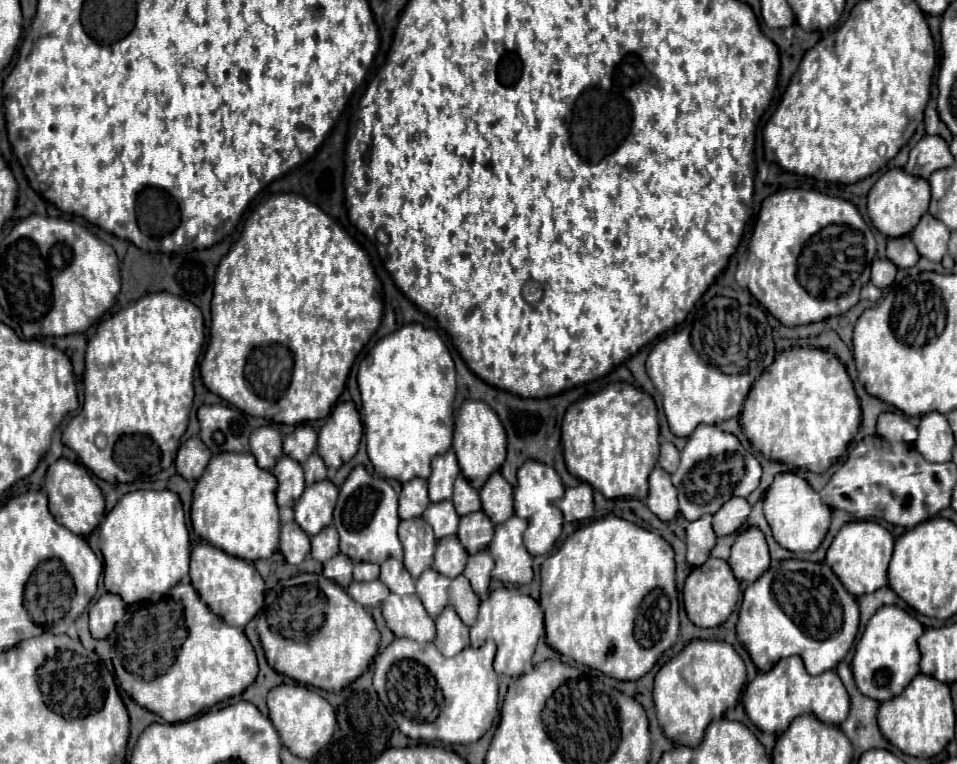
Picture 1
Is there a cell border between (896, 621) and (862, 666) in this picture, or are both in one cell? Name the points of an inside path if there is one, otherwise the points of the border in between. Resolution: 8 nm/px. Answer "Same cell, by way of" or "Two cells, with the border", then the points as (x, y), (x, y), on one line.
Same cell, by way of (869, 637)

